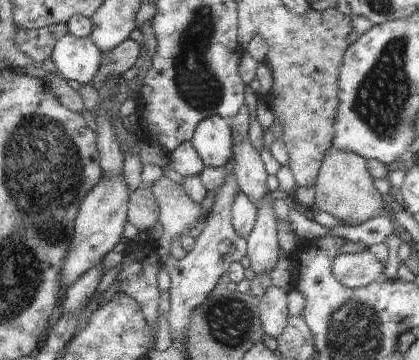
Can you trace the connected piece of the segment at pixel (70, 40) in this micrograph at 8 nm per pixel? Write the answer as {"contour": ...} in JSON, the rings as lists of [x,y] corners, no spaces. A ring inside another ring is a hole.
{"contour":[[[69,32],[61,40],[57,41],[51,60],[57,68],[57,72],[69,82],[78,82],[82,85],[89,85],[96,77],[100,64],[104,62],[103,52],[100,46],[89,37],[78,37]]]}

